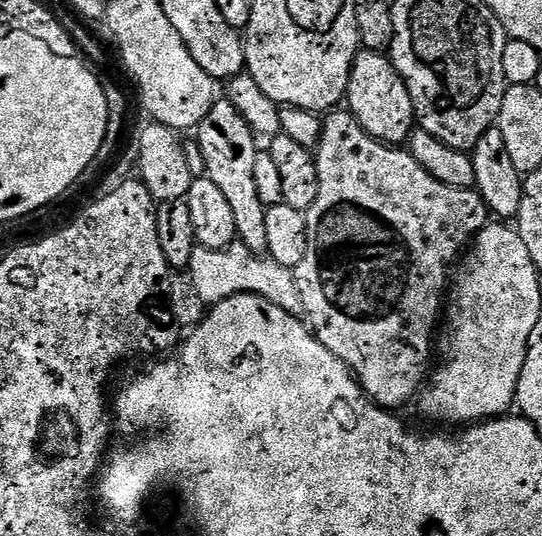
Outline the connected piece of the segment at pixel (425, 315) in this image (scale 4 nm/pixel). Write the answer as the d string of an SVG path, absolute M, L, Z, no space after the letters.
M337 108L324 115L321 140L316 147L315 157L321 187L315 204L305 214L307 252L301 263L293 270L293 278L297 281L299 288L301 308L313 336L319 340L319 344L323 344L323 348L327 348L327 352L331 352L331 356L337 356L342 361L344 369L357 379L361 391L376 406L381 406L390 412L397 412L400 411L400 406L408 404L409 398L416 399L418 397L419 391L430 373L429 357L433 354L433 333L437 330L437 317L440 314L442 317L443 314L443 303L446 301L447 291L451 286L451 271L462 251L472 243L482 228L489 225L491 215L487 204L481 199L476 189L451 188L447 184L439 184L439 180L435 180L435 176L431 176L431 172L419 168L417 161L409 155L408 149L388 146L385 142L375 140L362 128L355 115L349 113L345 108Z

